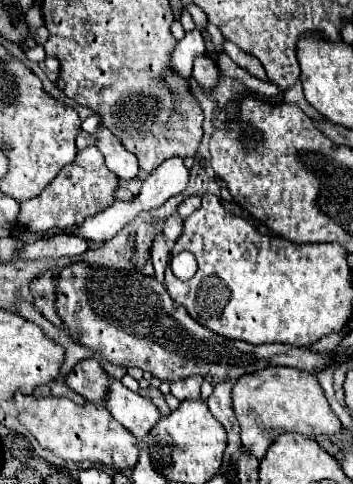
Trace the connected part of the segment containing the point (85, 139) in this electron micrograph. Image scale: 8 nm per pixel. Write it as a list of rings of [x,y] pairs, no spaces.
[[[102,124],[98,126],[96,134],[80,132],[76,138],[76,146],[78,146],[78,150],[84,150],[88,146],[98,148],[106,160],[106,166],[122,180],[130,180],[130,178],[138,176],[136,158],[118,142],[116,136],[112,136],[110,130],[102,128]]]

